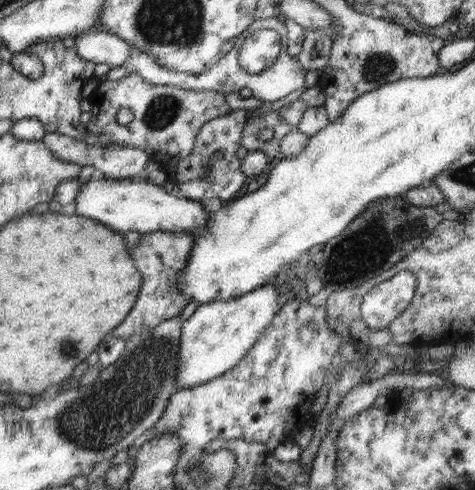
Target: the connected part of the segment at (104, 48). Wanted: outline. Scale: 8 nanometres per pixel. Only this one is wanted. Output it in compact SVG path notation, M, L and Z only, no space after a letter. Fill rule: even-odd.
M102 25L93 26L76 38L76 51L84 60L108 64L110 68L125 66L133 46L119 36L110 34Z

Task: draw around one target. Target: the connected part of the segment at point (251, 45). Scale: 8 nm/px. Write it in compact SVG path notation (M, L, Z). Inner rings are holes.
M262 29L252 32L239 50L239 65L250 74L261 73L276 62L282 42L280 36L266 34Z

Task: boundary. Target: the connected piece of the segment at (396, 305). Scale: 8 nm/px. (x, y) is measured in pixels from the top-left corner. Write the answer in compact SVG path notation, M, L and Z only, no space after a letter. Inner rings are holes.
M402 271L368 291L359 307L366 326L373 332L384 330L410 306L416 284L413 273Z

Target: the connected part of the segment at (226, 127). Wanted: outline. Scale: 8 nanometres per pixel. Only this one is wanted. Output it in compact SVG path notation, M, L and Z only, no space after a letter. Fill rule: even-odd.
M232 110L230 114L213 118L200 127L192 152L169 173L170 180L188 199L202 201L203 198L220 198L226 204L240 194L247 176L242 172L242 159L236 152L241 146L243 128L249 116L246 110ZM216 152L222 152L222 157L215 157Z

